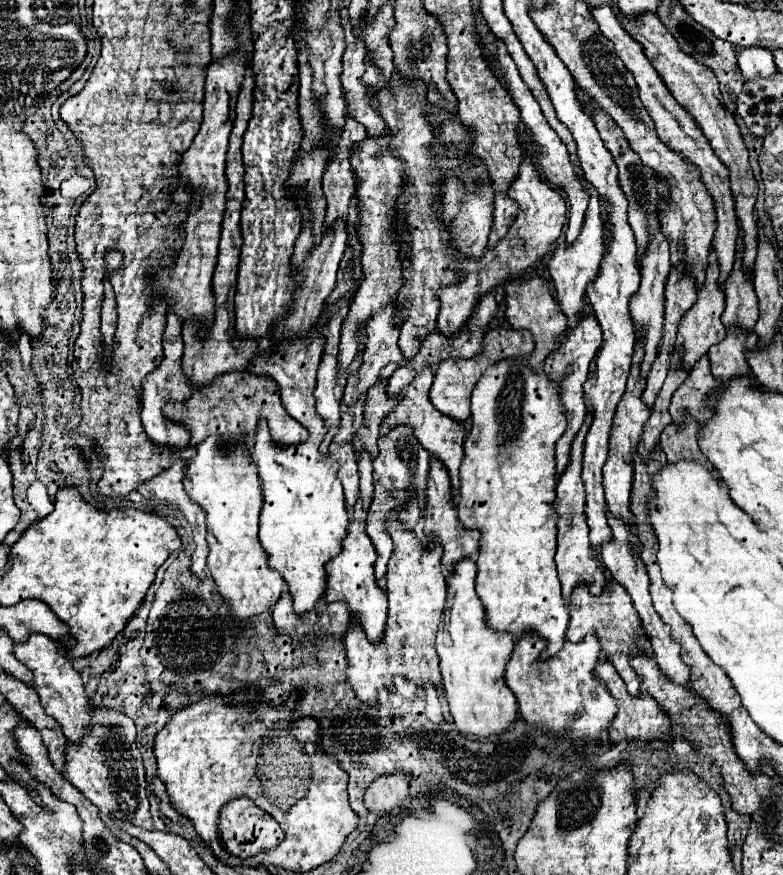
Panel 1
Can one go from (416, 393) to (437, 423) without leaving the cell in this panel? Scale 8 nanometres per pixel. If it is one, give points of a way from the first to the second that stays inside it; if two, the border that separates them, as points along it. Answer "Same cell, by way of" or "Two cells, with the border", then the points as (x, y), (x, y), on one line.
Same cell, by way of (428, 410)

